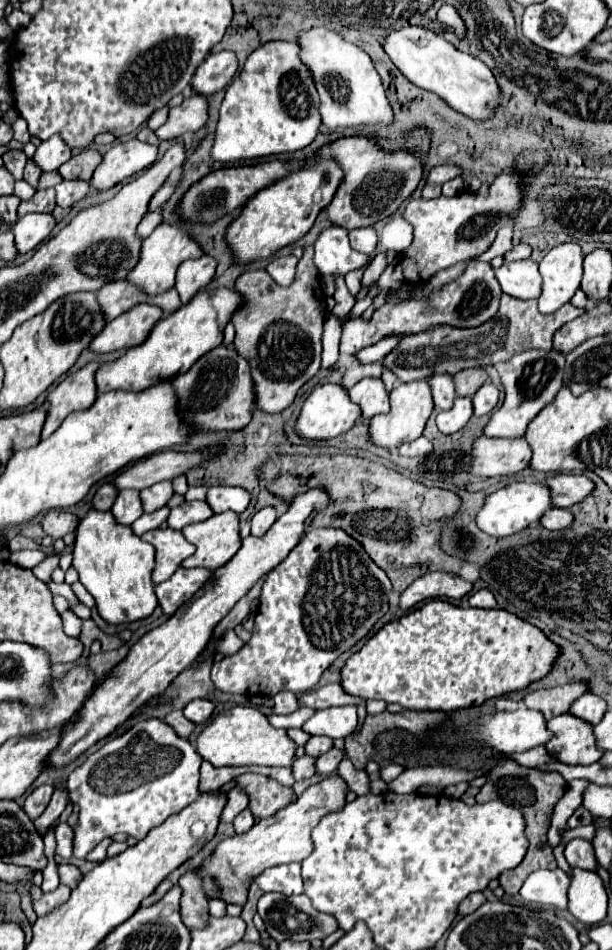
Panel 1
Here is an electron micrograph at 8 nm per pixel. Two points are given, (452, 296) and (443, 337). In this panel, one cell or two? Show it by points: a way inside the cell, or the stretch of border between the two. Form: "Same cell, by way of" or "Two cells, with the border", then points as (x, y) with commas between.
Two cells, with the border (400, 338), (415, 336), (417, 333), (432, 332), (434, 328), (445, 325), (448, 325), (450, 328), (459, 329), (480, 327), (498, 313), (502, 294)

